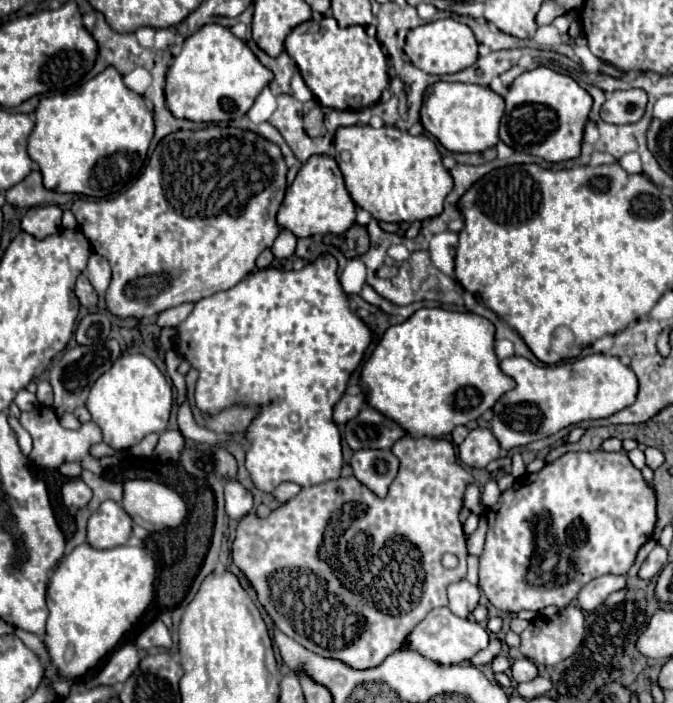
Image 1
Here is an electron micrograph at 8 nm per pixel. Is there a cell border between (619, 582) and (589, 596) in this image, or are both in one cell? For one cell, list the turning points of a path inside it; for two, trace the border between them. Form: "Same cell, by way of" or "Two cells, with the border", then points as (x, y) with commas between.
Same cell, by way of (604, 589)

